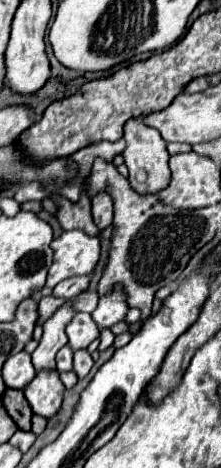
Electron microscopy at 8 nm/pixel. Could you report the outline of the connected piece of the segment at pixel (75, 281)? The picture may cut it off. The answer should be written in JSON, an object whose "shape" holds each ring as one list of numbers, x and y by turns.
{"shape":[[89,275,65,279,65,281,61,281,59,285,55,285,53,295,55,295,55,297,63,297,63,299,73,299,73,297,77,297,79,293,83,293,83,291,89,289,89,281,91,281]]}

